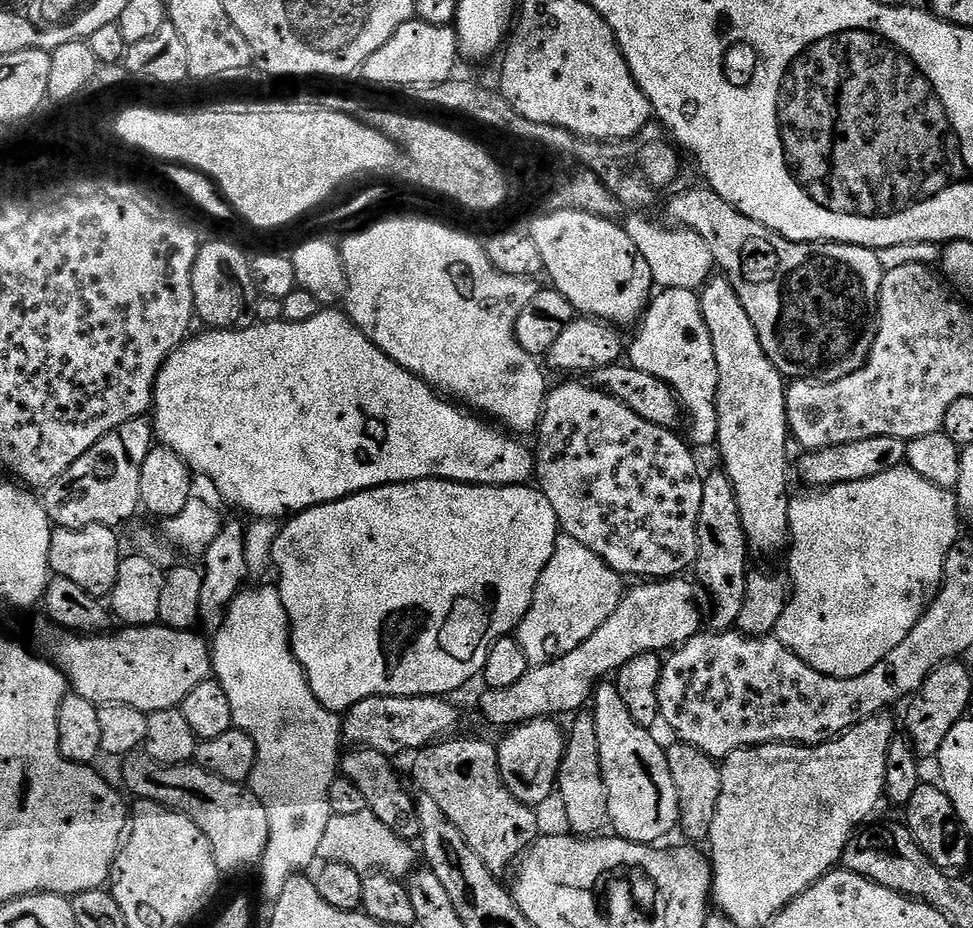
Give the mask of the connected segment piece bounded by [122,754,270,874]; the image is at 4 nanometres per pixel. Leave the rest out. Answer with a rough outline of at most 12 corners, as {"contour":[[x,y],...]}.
{"contour":[[123,757],[133,797],[181,812],[222,874],[270,838],[251,787],[199,766]]}

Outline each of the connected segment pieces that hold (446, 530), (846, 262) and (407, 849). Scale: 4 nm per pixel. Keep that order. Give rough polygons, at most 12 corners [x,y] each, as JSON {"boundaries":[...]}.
{"boundaries":[[[536,486],[297,512],[272,563],[314,698],[439,696],[524,621]],[[707,186],[668,204],[789,381],[854,374],[885,273],[796,244]],[[367,811],[332,816],[319,859],[404,878],[418,852]]]}

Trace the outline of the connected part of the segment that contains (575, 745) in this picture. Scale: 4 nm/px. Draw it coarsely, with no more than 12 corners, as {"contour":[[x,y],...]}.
{"contour":[[590,722],[570,728],[558,796],[569,829],[609,827],[600,746]]}

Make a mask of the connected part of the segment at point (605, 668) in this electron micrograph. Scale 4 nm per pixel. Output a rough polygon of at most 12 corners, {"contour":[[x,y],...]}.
{"contour":[[697,585],[629,587],[586,642],[488,688],[511,729],[561,718],[647,652],[701,635]]}

